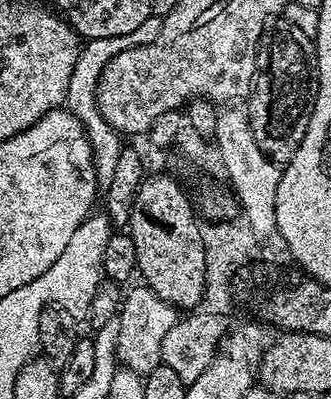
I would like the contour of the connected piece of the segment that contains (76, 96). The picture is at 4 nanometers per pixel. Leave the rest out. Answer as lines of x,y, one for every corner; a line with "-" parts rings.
161,18
144,20
144,24
140,24
140,28
136,28
136,32
128,32
124,36
116,36
115,38
91,38
79,49
76,68
72,68
72,80
68,80
68,92
64,106
65,109
72,112
72,116
76,116
76,120
80,120
80,124
86,129
88,144
92,148
92,160
99,187
105,188
108,184
112,184
112,172
116,172
116,160
120,160
120,152
124,148
124,142
118,131
113,130
108,124
108,120
104,120
100,116
100,108
96,100
98,81
104,68
112,60
112,56
116,56
133,46
143,46
156,40
156,32
160,32
161,27

